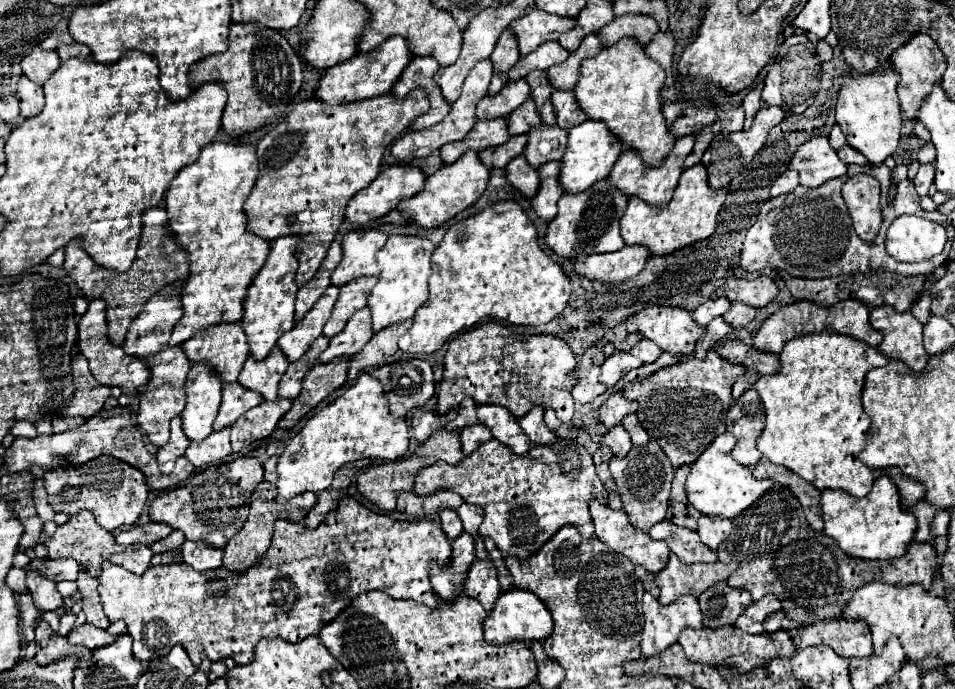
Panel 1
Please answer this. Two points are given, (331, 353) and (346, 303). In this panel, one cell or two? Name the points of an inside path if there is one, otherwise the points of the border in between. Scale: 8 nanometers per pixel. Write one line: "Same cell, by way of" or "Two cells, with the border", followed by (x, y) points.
Two cells, with the border (330, 339), (343, 331), (347, 322), (357, 310), (367, 306)

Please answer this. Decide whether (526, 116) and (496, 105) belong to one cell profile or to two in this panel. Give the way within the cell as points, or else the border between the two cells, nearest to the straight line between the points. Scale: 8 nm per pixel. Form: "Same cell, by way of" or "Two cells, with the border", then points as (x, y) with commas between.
Two cells, with the border (506, 119), (509, 117), (509, 114), (511, 114), (511, 112), (514, 112), (517, 108), (519, 108), (519, 106), (522, 106), (530, 97)

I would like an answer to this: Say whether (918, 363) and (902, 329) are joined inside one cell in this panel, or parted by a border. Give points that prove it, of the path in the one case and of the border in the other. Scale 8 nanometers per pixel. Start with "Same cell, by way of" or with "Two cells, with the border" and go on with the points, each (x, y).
Same cell, by way of (914, 365), (912, 347), (907, 341)

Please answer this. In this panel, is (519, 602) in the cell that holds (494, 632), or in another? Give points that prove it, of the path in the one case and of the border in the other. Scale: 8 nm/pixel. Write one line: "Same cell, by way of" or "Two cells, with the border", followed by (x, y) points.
Same cell, by way of (497, 633), (498, 623), (506, 619), (510, 602)

